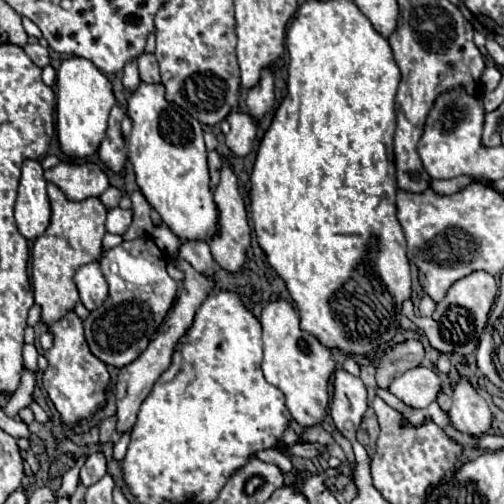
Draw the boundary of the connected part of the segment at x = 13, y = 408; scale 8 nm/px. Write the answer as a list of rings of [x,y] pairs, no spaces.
[[[25,370],[23,376],[21,376],[19,388],[13,392],[11,400],[9,400],[7,406],[3,408],[11,418],[17,416],[17,412],[19,412],[21,408],[25,408],[29,402],[33,402],[33,386],[35,386],[35,376],[33,376],[33,372]]]

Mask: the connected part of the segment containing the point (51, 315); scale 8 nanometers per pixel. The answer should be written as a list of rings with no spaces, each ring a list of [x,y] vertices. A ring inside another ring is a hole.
[[[47,184],[47,196],[51,202],[51,224],[43,236],[39,236],[31,250],[33,264],[33,292],[35,304],[41,308],[41,322],[51,326],[61,320],[79,302],[79,292],[73,282],[77,268],[89,262],[97,262],[103,254],[101,240],[105,234],[105,206],[99,198],[87,198],[83,202],[71,202],[55,186]]]

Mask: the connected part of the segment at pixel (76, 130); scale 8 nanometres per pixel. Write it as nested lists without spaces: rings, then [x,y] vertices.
[[[73,56],[61,62],[61,68],[57,70],[57,136],[61,150],[69,160],[89,158],[99,150],[113,104],[115,96],[111,82],[91,60]]]

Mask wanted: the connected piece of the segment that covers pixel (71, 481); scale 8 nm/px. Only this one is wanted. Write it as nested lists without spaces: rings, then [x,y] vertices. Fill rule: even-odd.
[[[85,456],[80,457],[77,462],[75,462],[73,468],[68,470],[62,476],[62,483],[59,489],[56,491],[57,500],[63,497],[69,498],[76,490],[79,483],[79,473],[80,468],[85,463],[87,458]]]

